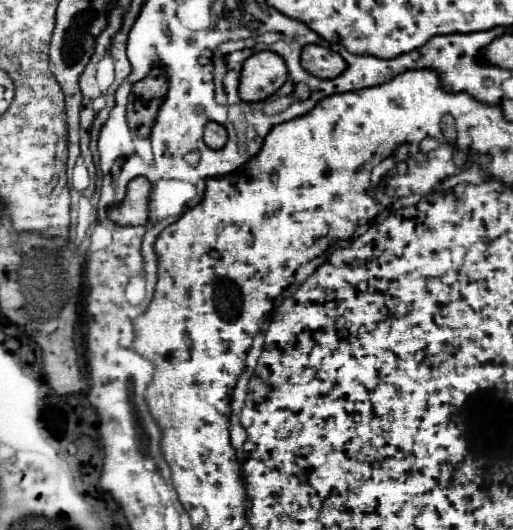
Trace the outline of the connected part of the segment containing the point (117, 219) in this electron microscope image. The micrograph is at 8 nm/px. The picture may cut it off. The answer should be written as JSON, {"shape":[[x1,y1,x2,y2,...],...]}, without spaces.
{"shape":[[134,177,128,183,128,191,122,203,106,209,108,217,118,225,138,225,142,223,142,215,146,215,146,205,150,197,150,181,146,177]]}

